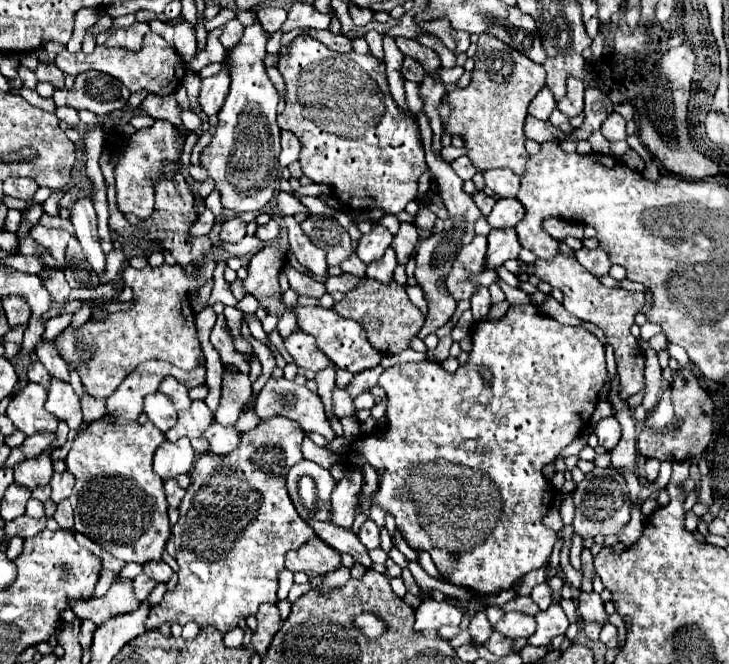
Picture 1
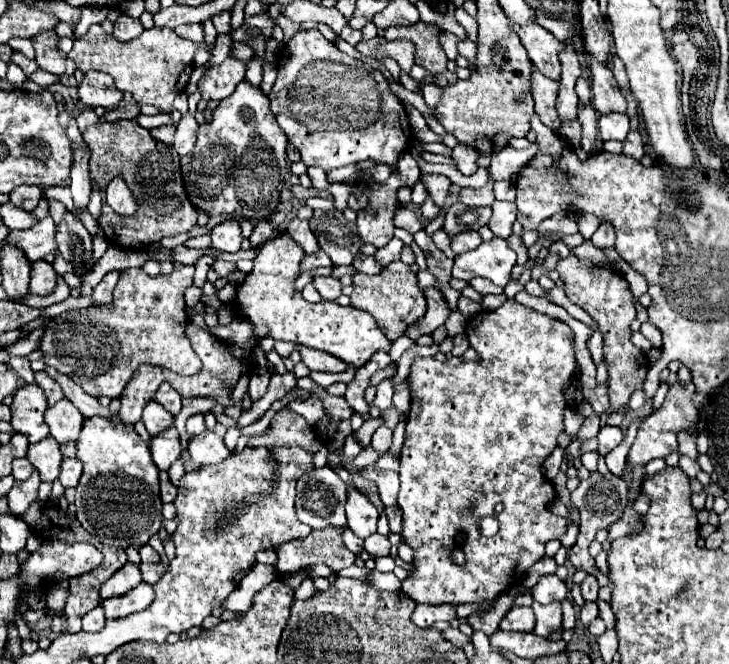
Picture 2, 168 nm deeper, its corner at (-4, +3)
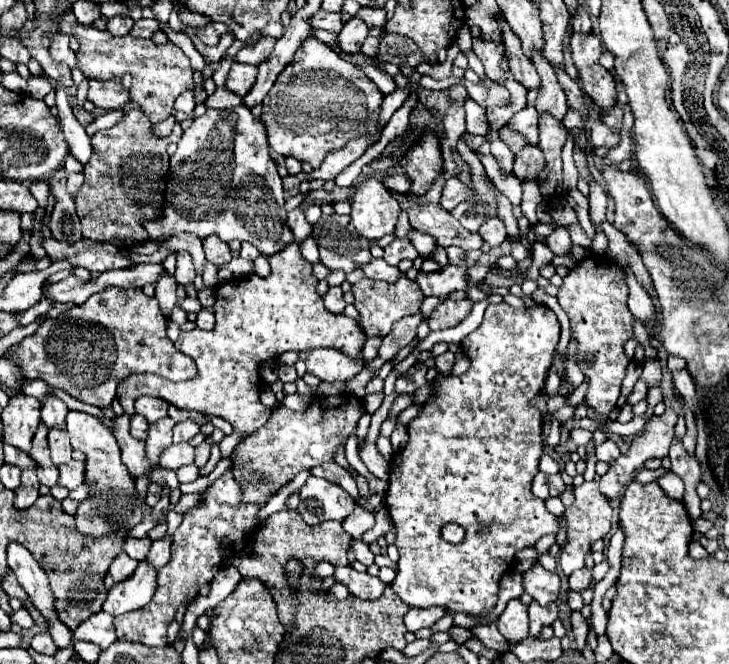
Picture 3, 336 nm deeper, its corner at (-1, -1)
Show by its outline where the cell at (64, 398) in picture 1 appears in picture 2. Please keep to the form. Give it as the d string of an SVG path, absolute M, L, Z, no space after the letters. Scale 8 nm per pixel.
M63 397L45 411L45 421L51 427L51 435L57 439L57 443L67 443L77 441L85 417L81 411L77 411L77 407L73 407L73 403L69 403L69 399Z

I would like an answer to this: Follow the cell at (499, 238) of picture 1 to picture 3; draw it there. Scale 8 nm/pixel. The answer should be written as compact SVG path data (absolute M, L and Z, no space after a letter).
M446 267L442 271L436 271L436 273L418 273L418 277L414 279L422 293L426 297L446 297L448 293L452 291L458 291L458 289L466 289L468 281L466 281L466 269L464 267Z

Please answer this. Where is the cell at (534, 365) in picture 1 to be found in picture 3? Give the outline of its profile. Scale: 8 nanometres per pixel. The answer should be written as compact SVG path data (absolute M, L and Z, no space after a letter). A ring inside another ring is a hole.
M506 303L488 305L482 325L462 339L470 369L460 377L436 377L438 395L430 397L420 415L408 423L408 443L392 459L386 509L398 531L396 547L400 553L392 589L410 607L440 605L470 617L486 617L498 601L498 581L512 567L514 555L524 547L534 547L542 535L558 533L558 517L530 491L532 479L538 473L544 439L542 415L530 401L544 387L558 337L560 323L546 307L516 309ZM444 523L458 523L466 531L464 541L458 545L446 543L440 537Z

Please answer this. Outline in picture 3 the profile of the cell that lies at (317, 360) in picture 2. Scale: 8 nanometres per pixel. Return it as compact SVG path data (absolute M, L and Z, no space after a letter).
M324 347L310 351L306 367L322 381L348 381L364 369L364 359L362 355L358 359L350 359L338 349Z

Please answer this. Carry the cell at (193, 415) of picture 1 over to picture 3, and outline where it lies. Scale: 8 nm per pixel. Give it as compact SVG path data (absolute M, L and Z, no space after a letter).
M184 421L184 423L176 423L174 425L174 443L182 443L182 441L190 441L196 433L200 431L200 427L192 421Z

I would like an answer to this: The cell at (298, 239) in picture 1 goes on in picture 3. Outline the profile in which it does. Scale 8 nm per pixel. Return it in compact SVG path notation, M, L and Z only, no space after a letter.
M292 209L288 213L288 225L294 233L294 239L300 243L304 241L306 237L310 237L310 231L312 231L312 225L306 221L306 215L302 209Z

